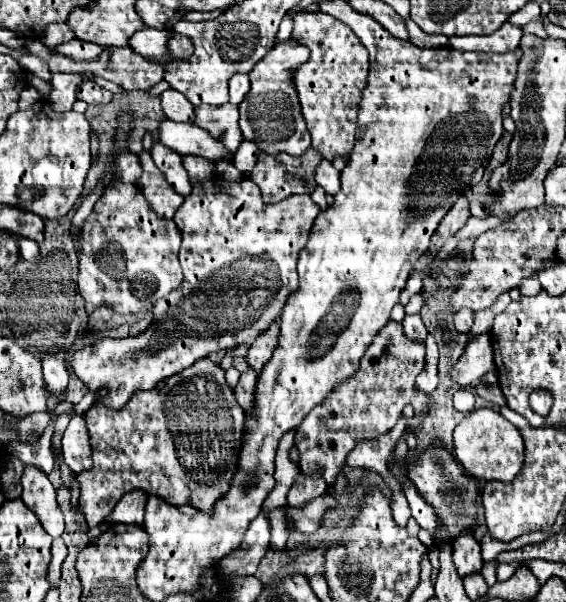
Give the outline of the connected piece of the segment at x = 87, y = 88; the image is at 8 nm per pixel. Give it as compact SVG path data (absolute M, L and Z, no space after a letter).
M83 82L81 90L77 90L77 98L85 100L87 104L101 104L101 102L109 102L113 98L113 94L105 88L99 88L93 82Z

